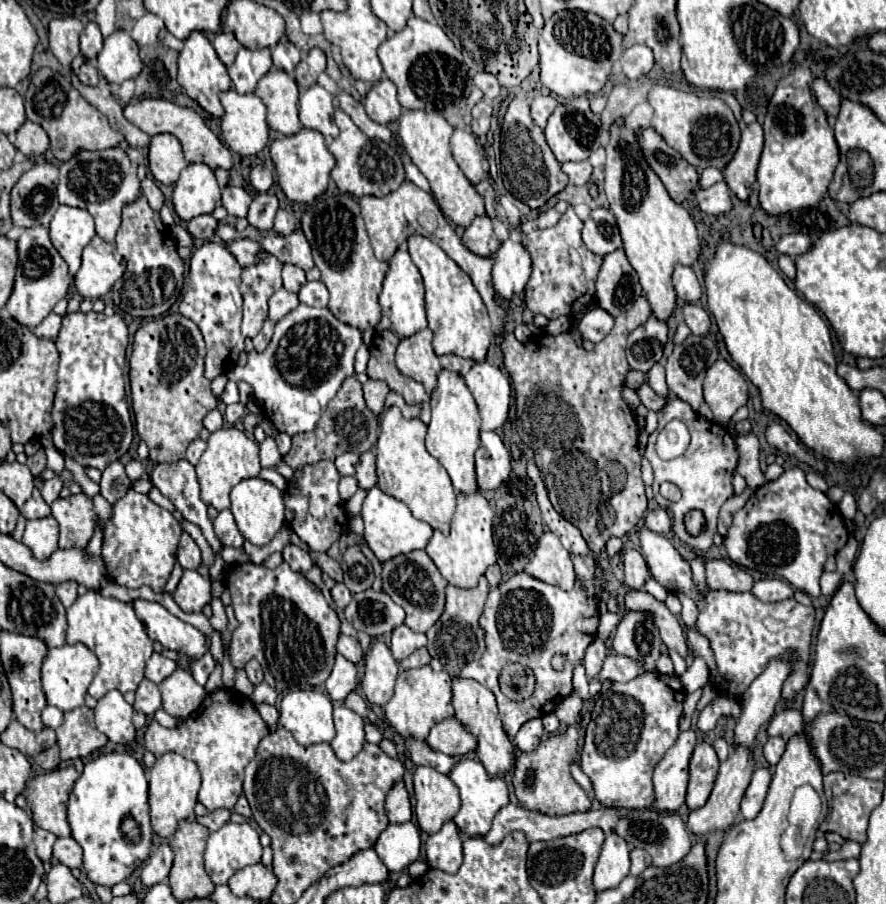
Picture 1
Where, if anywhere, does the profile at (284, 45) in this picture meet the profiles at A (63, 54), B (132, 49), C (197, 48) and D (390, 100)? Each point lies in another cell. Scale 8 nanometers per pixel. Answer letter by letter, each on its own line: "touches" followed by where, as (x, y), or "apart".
A: apart
B: apart
C: apart
D: apart

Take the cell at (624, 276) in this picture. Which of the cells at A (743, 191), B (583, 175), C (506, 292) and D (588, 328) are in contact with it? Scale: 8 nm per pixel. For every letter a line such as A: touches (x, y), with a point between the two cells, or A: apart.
A: apart
B: apart
C: apart
D: touches (605, 310)

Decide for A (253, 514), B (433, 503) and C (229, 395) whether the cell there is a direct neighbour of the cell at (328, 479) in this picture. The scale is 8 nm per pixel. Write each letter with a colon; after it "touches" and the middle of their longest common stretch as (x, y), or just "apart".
A: touches (284, 507)
B: apart
C: apart

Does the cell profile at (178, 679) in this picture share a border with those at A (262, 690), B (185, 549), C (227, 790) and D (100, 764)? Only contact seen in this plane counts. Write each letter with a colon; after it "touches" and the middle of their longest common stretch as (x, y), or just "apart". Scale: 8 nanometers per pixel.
A: apart
B: apart
C: touches (196, 710)
D: apart

